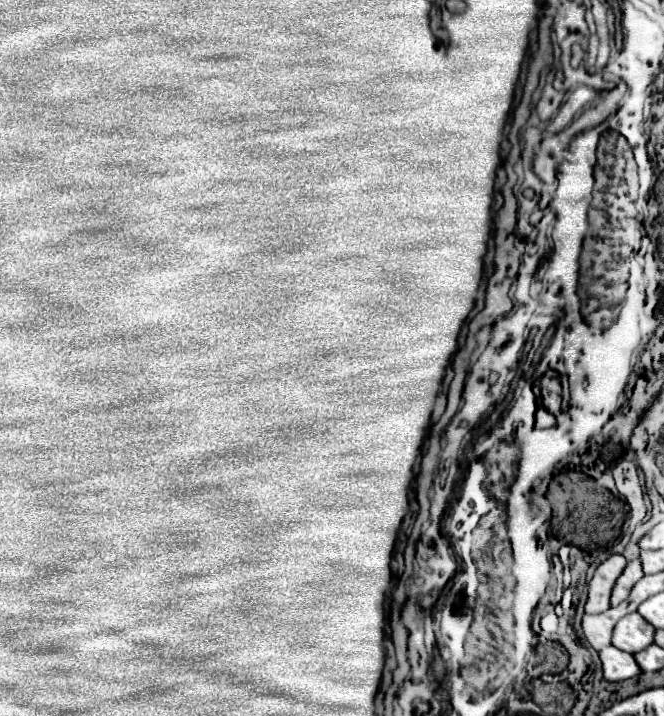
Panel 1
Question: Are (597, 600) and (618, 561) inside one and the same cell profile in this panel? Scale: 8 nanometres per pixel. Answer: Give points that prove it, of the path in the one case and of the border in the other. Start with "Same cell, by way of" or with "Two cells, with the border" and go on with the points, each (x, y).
Same cell, by way of (592, 594), (605, 587)

